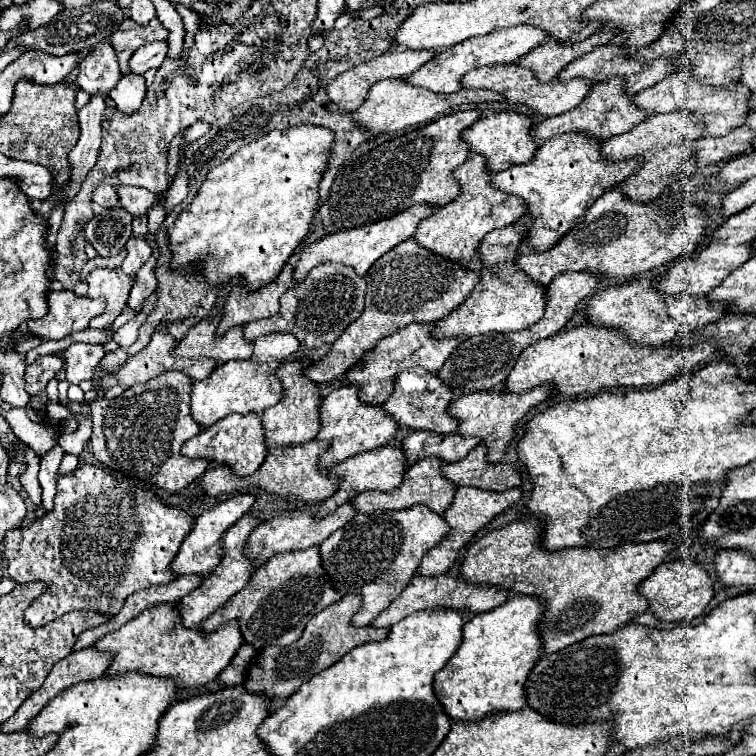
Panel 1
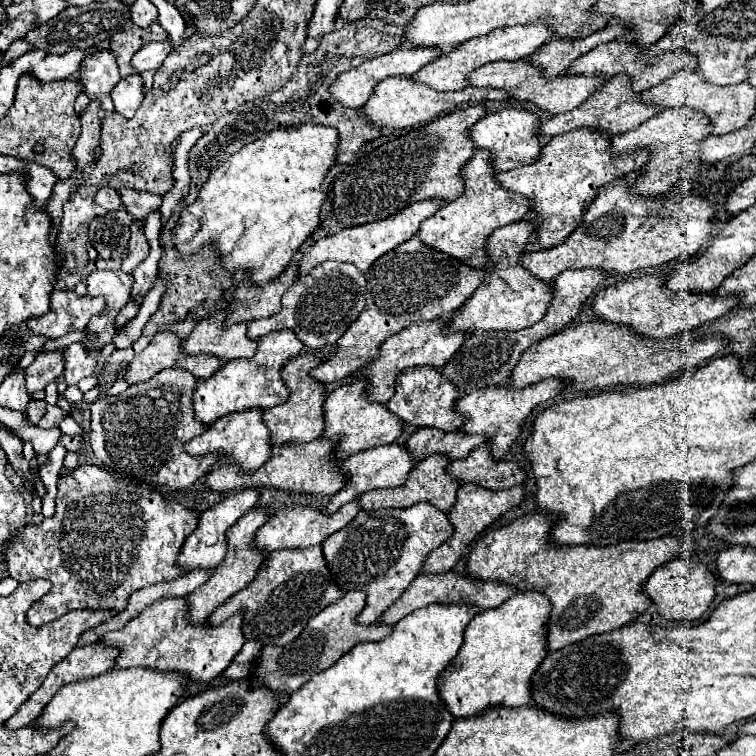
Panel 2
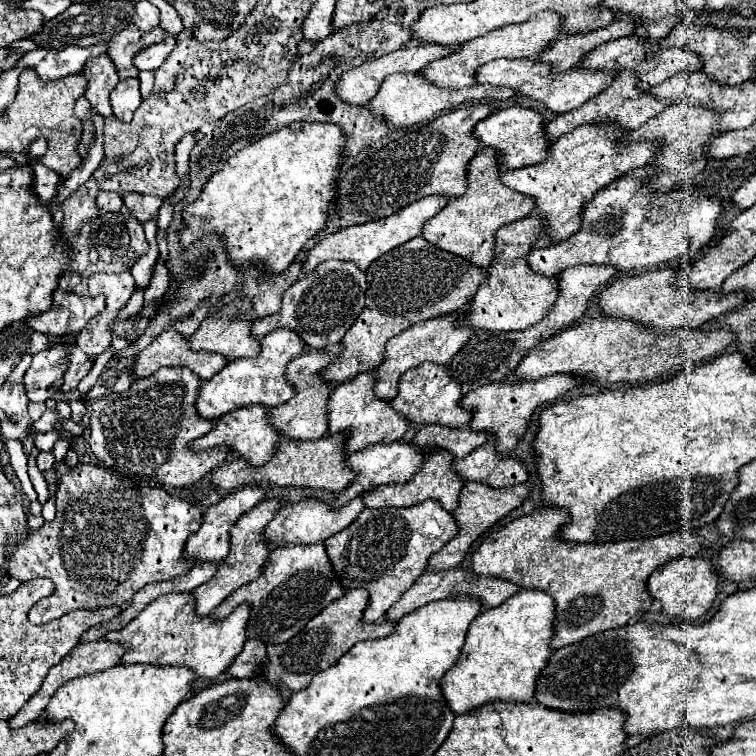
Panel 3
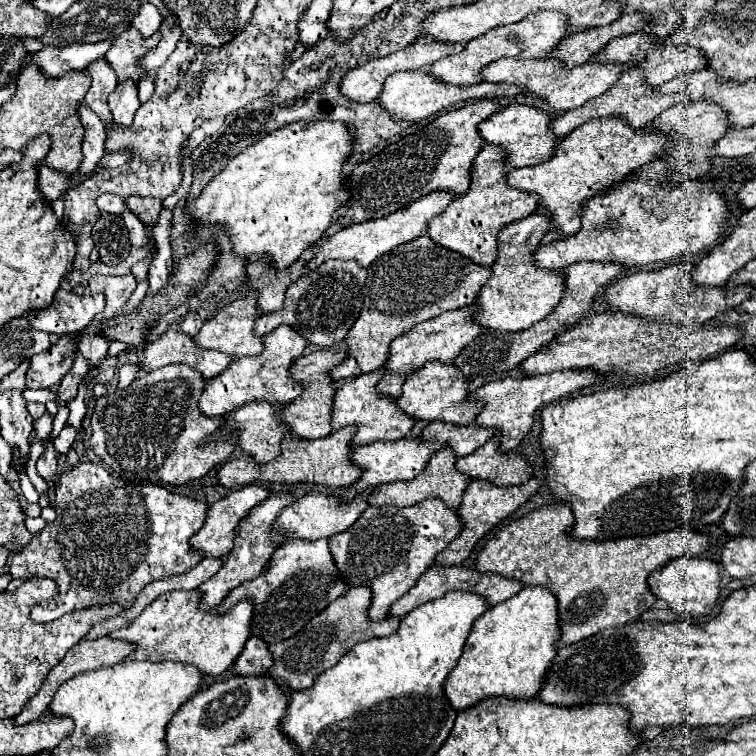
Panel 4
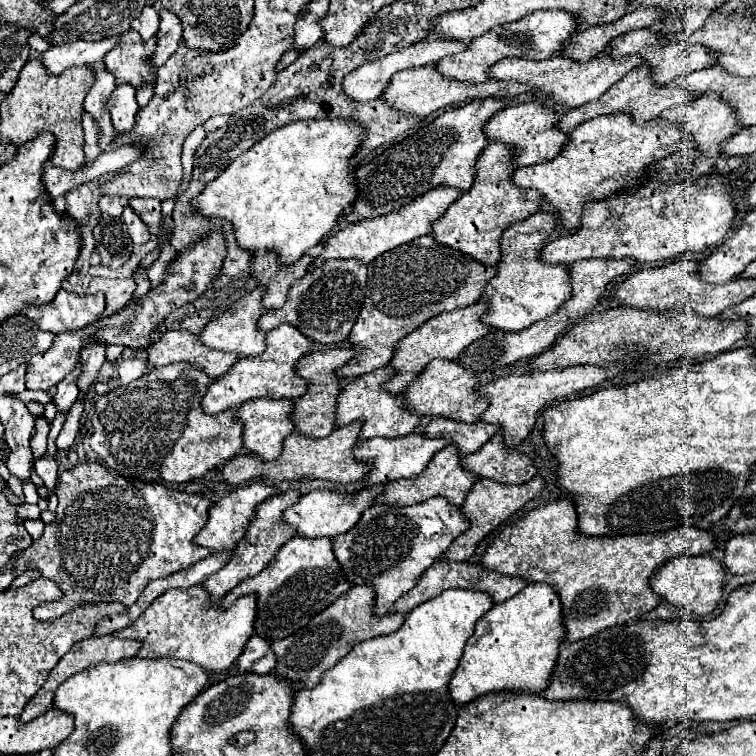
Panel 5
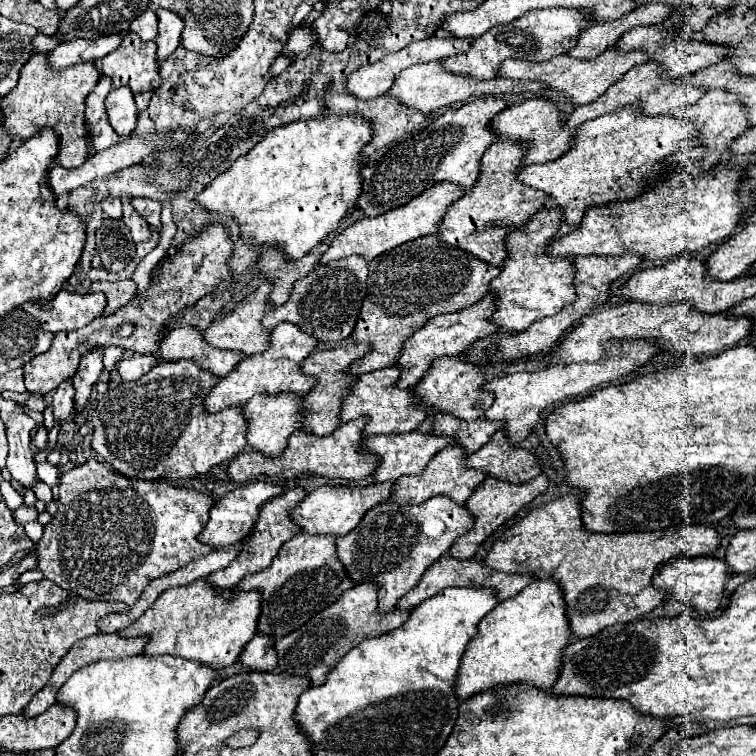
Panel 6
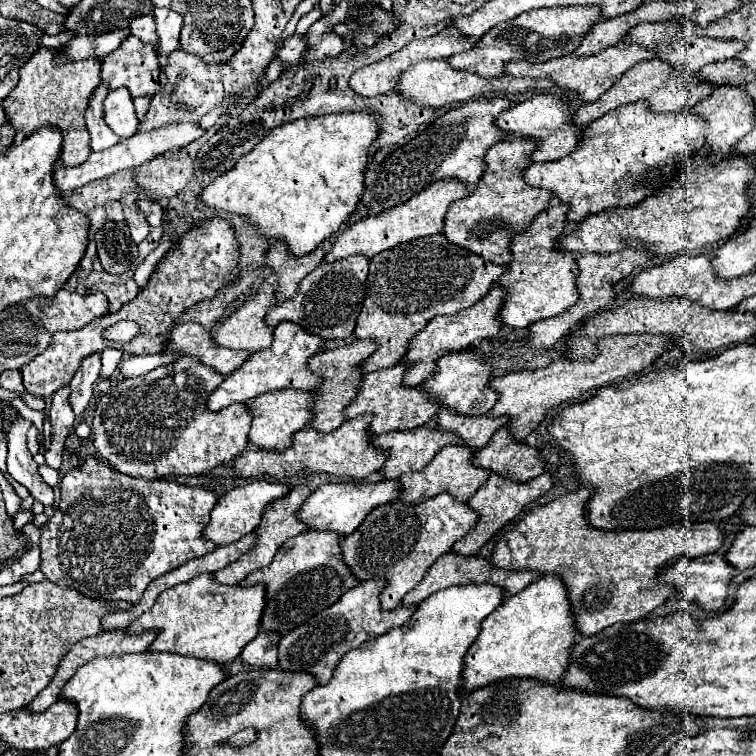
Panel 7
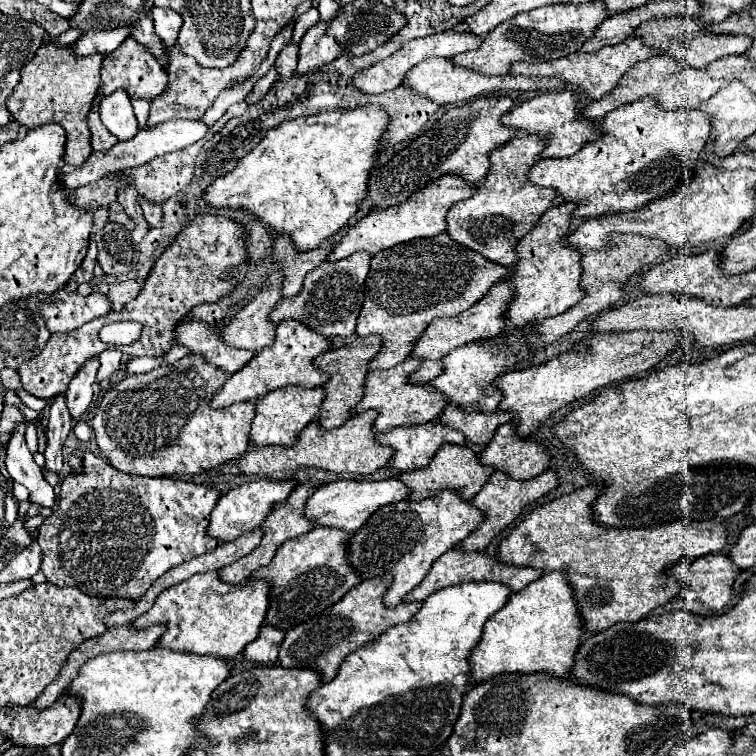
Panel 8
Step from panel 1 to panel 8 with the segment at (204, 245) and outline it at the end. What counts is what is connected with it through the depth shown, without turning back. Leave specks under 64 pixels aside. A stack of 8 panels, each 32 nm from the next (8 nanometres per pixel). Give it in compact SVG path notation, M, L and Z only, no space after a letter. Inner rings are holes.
M370 104L282 122L268 130L262 142L232 172L216 178L204 198L218 208L248 208L276 234L288 234L296 250L312 250L358 212L388 122L388 112Z

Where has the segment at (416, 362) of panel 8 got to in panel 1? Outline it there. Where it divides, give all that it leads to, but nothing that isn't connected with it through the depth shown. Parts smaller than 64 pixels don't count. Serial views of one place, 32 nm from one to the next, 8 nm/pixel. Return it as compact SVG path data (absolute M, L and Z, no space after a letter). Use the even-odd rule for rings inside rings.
M356 384L332 390L320 406L320 416L322 416L322 430L318 432L316 438L330 440L330 448L320 458L322 468L330 468L350 456L384 446L398 432L396 422L392 420L392 416L388 416L388 412L384 412L384 408L380 408L378 404L360 404Z

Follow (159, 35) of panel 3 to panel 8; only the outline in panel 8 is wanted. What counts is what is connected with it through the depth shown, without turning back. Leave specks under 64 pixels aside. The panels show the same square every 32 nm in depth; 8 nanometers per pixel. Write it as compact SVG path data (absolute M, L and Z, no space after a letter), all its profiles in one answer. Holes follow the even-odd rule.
M134 38L124 40L114 52L110 52L104 62L102 62L102 92L104 96L116 92L116 90L126 90L126 94L130 98L142 98L142 100L154 100L156 96L160 96L164 92L164 88L168 88L168 74L164 70L164 66L146 52L146 48L140 48L140 44L136 44Z

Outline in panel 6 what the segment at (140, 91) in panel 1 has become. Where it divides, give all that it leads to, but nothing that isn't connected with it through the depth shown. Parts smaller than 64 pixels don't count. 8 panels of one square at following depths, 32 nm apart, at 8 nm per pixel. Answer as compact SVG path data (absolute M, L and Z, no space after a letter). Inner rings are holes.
M128 86L116 88L108 94L106 98L106 114L108 114L108 122L114 128L114 132L120 138L128 138L132 136L134 128L136 128L136 104L134 104L134 96L132 90Z

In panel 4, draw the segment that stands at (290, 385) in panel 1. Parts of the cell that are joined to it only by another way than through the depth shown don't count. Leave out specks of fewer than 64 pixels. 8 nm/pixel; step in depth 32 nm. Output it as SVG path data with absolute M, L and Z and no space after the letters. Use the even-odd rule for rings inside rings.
M314 350L314 352L308 352L304 356L300 356L294 364L292 364L292 370L290 374L294 376L294 380L298 380L304 388L304 392L288 402L288 408L284 408L284 422L292 428L290 434L294 436L302 436L302 438L324 438L330 434L332 426L330 426L330 418L332 418L332 396L336 394L336 388L334 388L334 380L330 378L330 370L336 366L336 364L342 364L344 358L348 356L346 350L340 350L340 352L334 352L334 350Z

